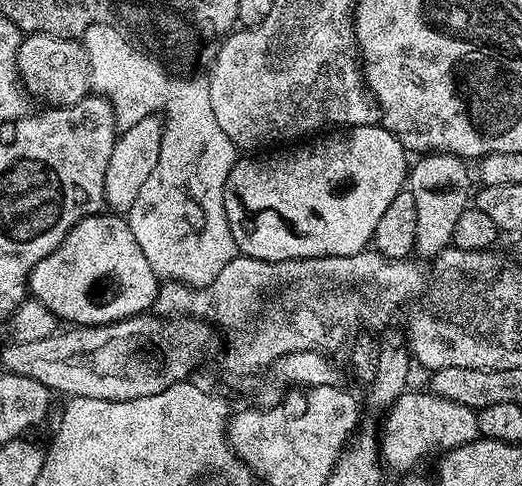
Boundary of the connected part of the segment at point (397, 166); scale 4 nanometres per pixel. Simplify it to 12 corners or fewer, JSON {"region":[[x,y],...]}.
{"region":[[381,125],[239,158],[241,254],[348,257],[407,182]]}

